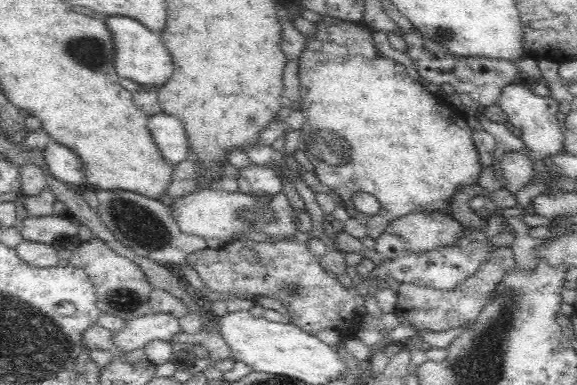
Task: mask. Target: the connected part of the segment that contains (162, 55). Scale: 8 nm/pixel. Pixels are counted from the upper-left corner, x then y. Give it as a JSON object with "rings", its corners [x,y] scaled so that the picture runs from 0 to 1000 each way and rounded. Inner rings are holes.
{"rings":[[[182,42],[179,55],[192,81],[198,119],[196,166],[208,200],[225,203],[239,221],[253,218],[269,229],[279,226],[293,208],[300,192],[300,148],[274,83],[258,78],[250,62],[224,42]]]}

